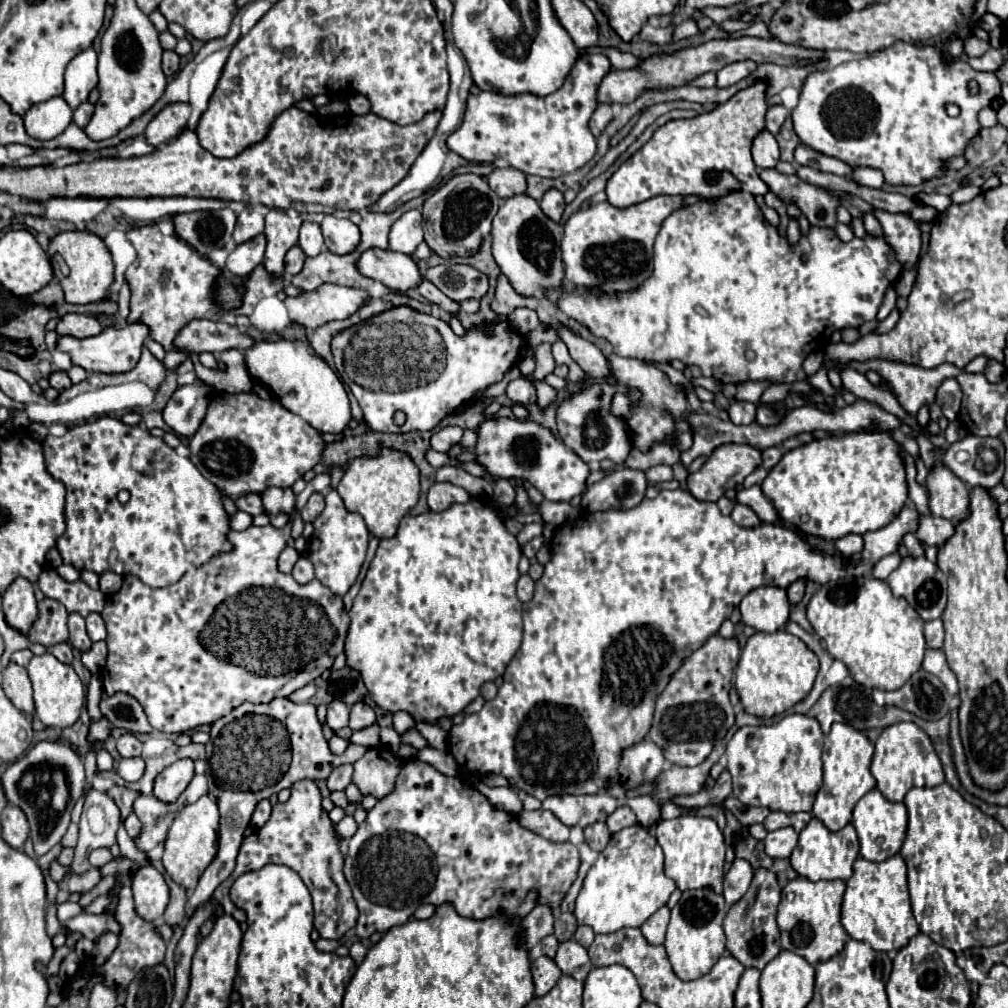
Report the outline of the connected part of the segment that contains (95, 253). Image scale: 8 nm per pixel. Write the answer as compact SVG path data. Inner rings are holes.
M67 231L67 233L59 233L55 239L51 239L51 245L47 249L47 255L51 257L51 265L53 271L65 291L65 299L67 303L99 303L99 301L107 301L109 299L109 287L113 285L113 259L109 257L109 249L105 249L105 243L89 233L89 231ZM53 255L59 255L65 265L69 267L69 277L65 277L61 273L61 267L57 263L57 259Z

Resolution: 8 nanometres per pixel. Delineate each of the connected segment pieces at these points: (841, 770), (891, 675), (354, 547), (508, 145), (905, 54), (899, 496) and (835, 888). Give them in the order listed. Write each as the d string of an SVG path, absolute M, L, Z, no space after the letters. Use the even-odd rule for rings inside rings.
M837 723L829 731L823 749L823 785L817 793L813 803L813 817L823 821L829 831L841 831L845 825L851 823L851 813L855 803L875 789L875 777L871 775L871 757L873 757L873 743L857 729Z
M871 575L863 577L863 581L829 581L811 597L807 619L823 639L829 655L843 661L859 685L895 691L921 669L927 649L923 637L925 621L903 597L893 597L885 581Z
M331 489L325 495L325 509L315 519L313 527L315 527L315 531L313 531L313 537L309 539L305 557L315 567L315 579L319 579L325 587L329 587L339 597L343 597L349 591L349 587L355 583L355 579L361 571L361 565L365 561L367 541L369 541L369 531L365 527L365 521L361 515L347 511L341 497L337 495L337 491Z
M583 55L583 57L587 57L587 59L581 59L581 57L577 59L577 63L571 69L569 77L565 79L563 87L547 97L535 97L529 93L507 97L507 95L499 95L493 91L481 91L479 95L469 95L463 125L447 139L449 149L455 151L457 155L465 157L467 161L475 161L475 163L493 163L497 159L505 159L511 167L515 167L523 173L549 177L549 179L563 177L563 175L569 175L573 171L581 169L595 155L595 137L591 135L587 123L589 123L591 113L597 107L595 91L601 83L603 75L607 75L611 69L609 59L605 55Z
M897 41L893 47L885 49L885 51L877 51L873 57L867 57L867 59L853 59L853 61L847 61L843 65L837 65L835 69L829 69L829 71L817 71L817 73L811 73L805 83L803 83L803 89L801 89L801 97L799 97L799 105L793 109L791 113L791 119L793 119L793 125L795 125L795 133L799 135L801 143L803 145L809 145L811 149L817 149L819 153L825 153L827 157L837 157L839 161L845 161L849 167L871 167L871 169L879 169L885 177L885 183L889 185L921 185L925 181L933 181L933 179L939 179L943 177L947 171L943 169L945 161L953 159L953 157L963 157L965 155L965 149L967 145L979 137L979 131L981 131L981 123L979 123L979 111L989 107L993 99L997 99L1001 95L1001 83L999 79L993 75L993 73L983 73L983 71L975 71L967 61L957 61L957 63L951 63L949 67L943 65L943 55L939 53L937 47L917 47L917 45L911 45L911 43L903 43L903 41ZM975 79L979 83L979 95L969 95L967 91L967 83ZM945 103L955 103L959 105L961 109L961 115L959 117L949 117L945 113Z
M877 429L877 433L833 433L825 439L815 439L787 451L783 459L769 471L761 489L773 501L783 521L799 527L807 535L817 535L825 541L839 539L847 533L863 535L893 521L909 499L905 459L901 449L903 447L893 433L881 433L881 429Z
M797 877L789 881L781 889L781 903L777 909L781 947L785 951L801 953L801 957L805 957L809 965L815 965L819 961L829 961L831 957L841 953L841 949L849 939L847 931L839 921L843 891L845 891L845 883L841 879L811 883L805 877Z

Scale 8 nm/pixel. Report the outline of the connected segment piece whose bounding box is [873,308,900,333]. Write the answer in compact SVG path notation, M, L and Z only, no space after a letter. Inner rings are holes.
M895 308L885 320L879 322L877 329L873 333L887 333L887 331L891 331L895 327L895 323L897 323L899 317L900 312Z

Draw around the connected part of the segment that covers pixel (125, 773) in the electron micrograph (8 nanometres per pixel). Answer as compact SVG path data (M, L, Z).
M131 757L131 759L121 759L117 773L125 781L139 781L145 773L145 761L141 757Z

